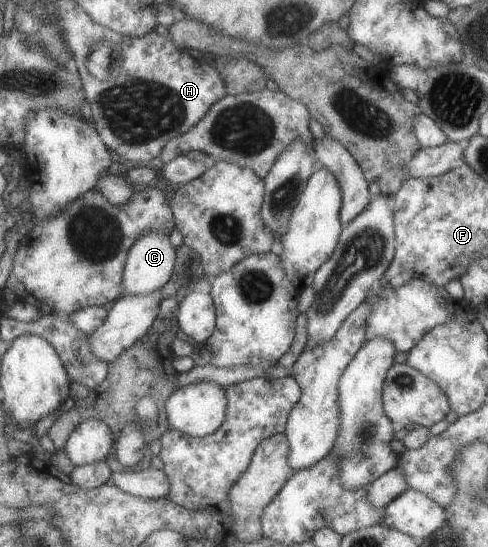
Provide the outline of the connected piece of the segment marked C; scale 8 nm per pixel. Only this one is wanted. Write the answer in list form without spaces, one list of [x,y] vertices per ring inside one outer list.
[[[152,229],[144,233],[131,248],[124,275],[124,288],[128,295],[149,295],[168,284],[175,271],[177,248],[170,240],[170,233]]]

